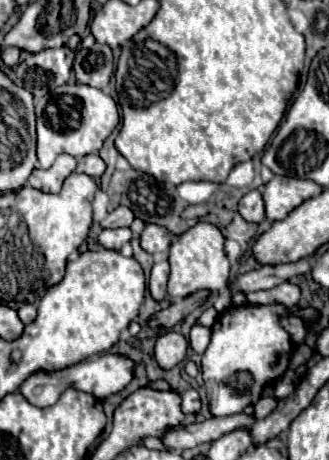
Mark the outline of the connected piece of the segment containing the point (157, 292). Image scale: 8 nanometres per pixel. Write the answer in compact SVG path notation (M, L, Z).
M168 261L156 263L156 265L152 267L152 275L150 275L150 281L148 281L148 289L150 289L150 295L152 295L154 301L162 301L162 299L166 297L168 273L170 273Z

